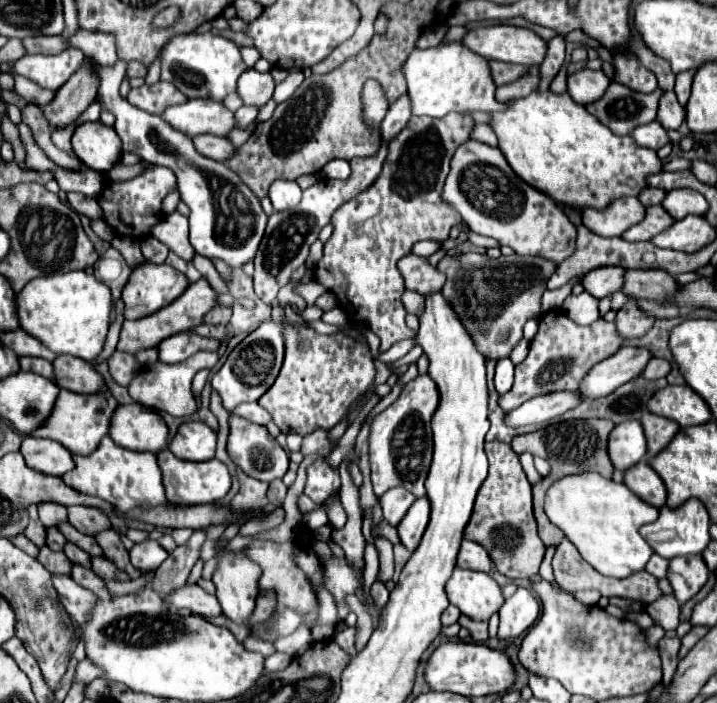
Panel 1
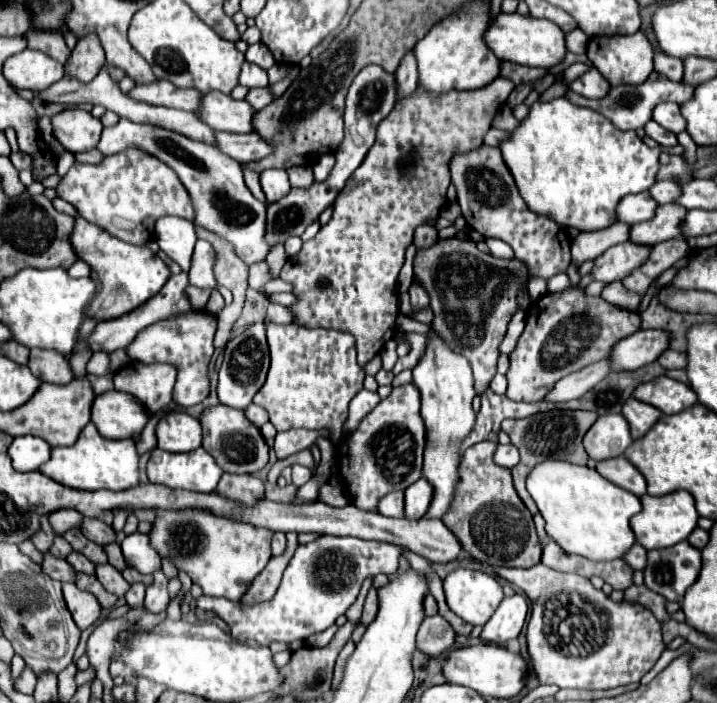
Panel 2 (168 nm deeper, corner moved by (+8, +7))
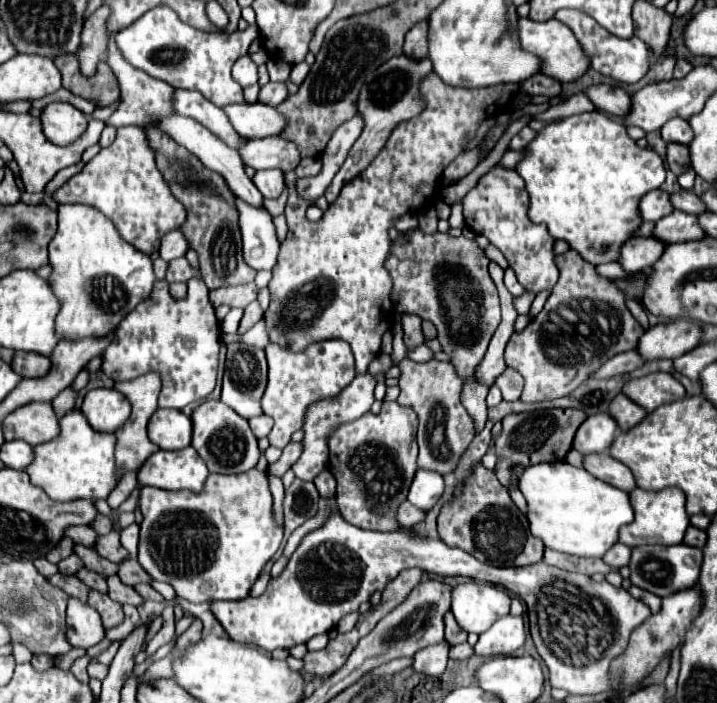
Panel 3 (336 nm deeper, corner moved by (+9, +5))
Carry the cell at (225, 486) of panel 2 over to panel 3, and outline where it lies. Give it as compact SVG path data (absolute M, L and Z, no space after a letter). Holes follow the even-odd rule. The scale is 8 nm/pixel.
M256 468L242 474L210 474L200 492L142 488L140 510L144 520L140 524L138 562L154 580L168 582L188 602L242 600L282 542L284 528L274 520L272 504L268 478Z

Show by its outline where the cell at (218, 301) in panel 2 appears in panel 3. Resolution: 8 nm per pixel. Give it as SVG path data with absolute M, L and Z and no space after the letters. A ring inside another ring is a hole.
M242 284L242 286L226 286L216 288L210 292L210 302L214 306L226 304L230 308L246 308L252 300L256 300L256 284Z

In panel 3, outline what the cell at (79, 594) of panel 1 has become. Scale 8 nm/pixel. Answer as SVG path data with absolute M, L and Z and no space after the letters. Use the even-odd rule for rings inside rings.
M70 598L68 602L68 618L66 618L66 640L72 648L92 648L104 638L104 626L98 618L98 612L78 602L76 598Z

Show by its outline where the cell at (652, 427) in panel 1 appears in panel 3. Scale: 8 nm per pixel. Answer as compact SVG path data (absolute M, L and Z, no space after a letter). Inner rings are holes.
M616 394L616 398L610 402L608 412L616 420L620 430L630 430L632 426L636 426L646 416L646 410L642 410L638 404L634 404L624 394Z

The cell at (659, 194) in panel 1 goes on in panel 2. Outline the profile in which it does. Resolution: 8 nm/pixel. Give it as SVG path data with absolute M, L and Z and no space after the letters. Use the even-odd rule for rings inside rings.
M663 180L663 182L655 182L647 192L657 204L667 204L667 202L675 202L675 196L679 196L679 184L671 180Z

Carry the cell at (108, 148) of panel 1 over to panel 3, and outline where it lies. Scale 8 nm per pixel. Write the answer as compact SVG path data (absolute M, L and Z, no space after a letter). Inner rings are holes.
M66 102L48 104L42 110L40 120L46 138L58 146L74 142L74 138L78 138L78 134L82 134L82 130L86 130L88 126L86 116L78 108Z

